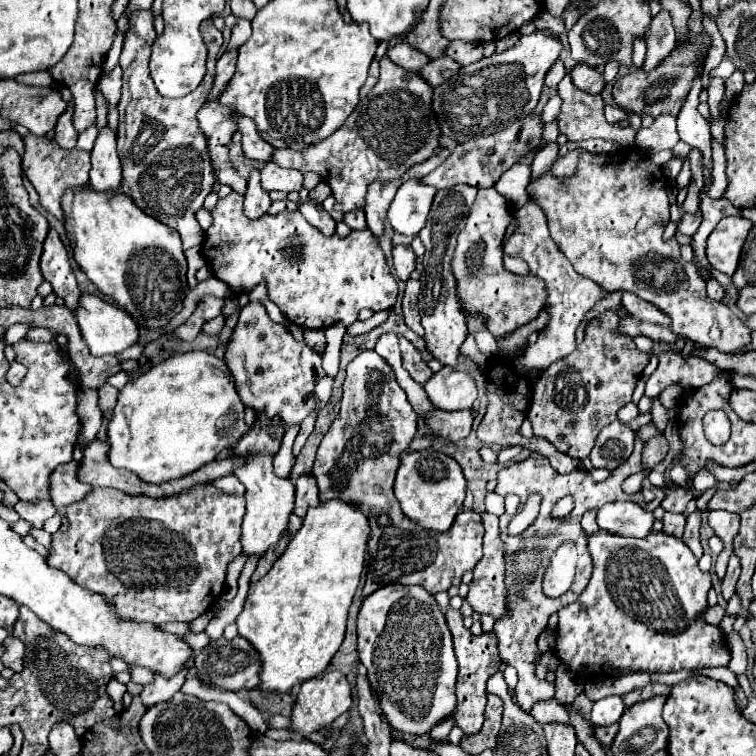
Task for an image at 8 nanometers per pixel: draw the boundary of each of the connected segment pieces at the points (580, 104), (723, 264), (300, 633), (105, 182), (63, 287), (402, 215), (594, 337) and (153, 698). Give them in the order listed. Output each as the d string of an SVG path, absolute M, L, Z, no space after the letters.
M567 73L561 83L557 85L557 95L561 97L563 105L561 105L561 115L557 117L557 125L559 125L559 133L567 135L569 141L585 141L585 139L593 139L593 137L601 137L601 139L609 139L609 141L617 141L623 147L633 145L635 143L635 129L631 129L629 125L621 125L621 123L607 123L603 117L603 99L601 95L589 95L583 93L581 89L573 87L571 75Z
M723 217L707 239L707 259L719 273L733 275L739 263L743 243L751 231L751 221L737 217Z
M331 499L329 503L311 507L301 529L291 537L285 553L273 563L271 571L263 579L249 583L245 607L235 623L239 635L247 639L261 657L259 687L263 691L289 693L293 687L321 675L329 667L345 637L347 611L363 571L369 533L371 529L365 515L355 507L341 503L341 499Z
M107 125L99 129L91 151L91 187L97 191L119 191L121 161L117 155L117 133Z
M51 229L45 239L45 251L41 257L41 271L43 271L43 277L51 283L53 293L65 301L65 307L75 311L81 291L77 287L73 269L69 265L67 251L65 251L55 229Z
M417 179L405 183L397 191L387 213L389 225L395 229L395 233L419 235L419 231L427 223L427 215L435 193L437 191L433 191L433 187L421 187Z
M613 311L593 319L585 329L585 341L571 355L551 363L533 385L527 409L533 431L569 457L589 457L599 431L617 419L617 411L631 401L633 389L649 363L649 355L639 351L633 339L615 333L619 319Z
M183 667L179 673L175 673L173 677L163 677L163 675L155 675L155 681L145 685L143 687L143 693L141 693L141 699L147 707L153 707L155 703L161 703L161 701L167 701L169 697L173 697L185 683L185 675L187 675L187 669Z

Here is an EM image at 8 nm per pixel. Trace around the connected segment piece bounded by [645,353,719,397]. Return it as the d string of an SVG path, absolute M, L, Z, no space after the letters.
M663 353L659 355L659 367L657 371L647 379L645 395L657 397L665 387L679 385L683 389L697 389L713 379L717 375L717 367L707 363L701 357L689 357L683 359L677 353Z

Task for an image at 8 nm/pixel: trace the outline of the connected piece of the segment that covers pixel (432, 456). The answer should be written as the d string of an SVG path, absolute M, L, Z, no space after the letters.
M439 451L405 453L397 469L395 497L401 505L401 511L421 527L431 531L447 531L463 507L465 477L459 463L445 453Z

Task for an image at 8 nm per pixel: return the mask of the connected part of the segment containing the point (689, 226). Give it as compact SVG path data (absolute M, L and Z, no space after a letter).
M685 213L683 219L679 221L679 231L685 235L695 235L699 225L701 225L701 213Z

